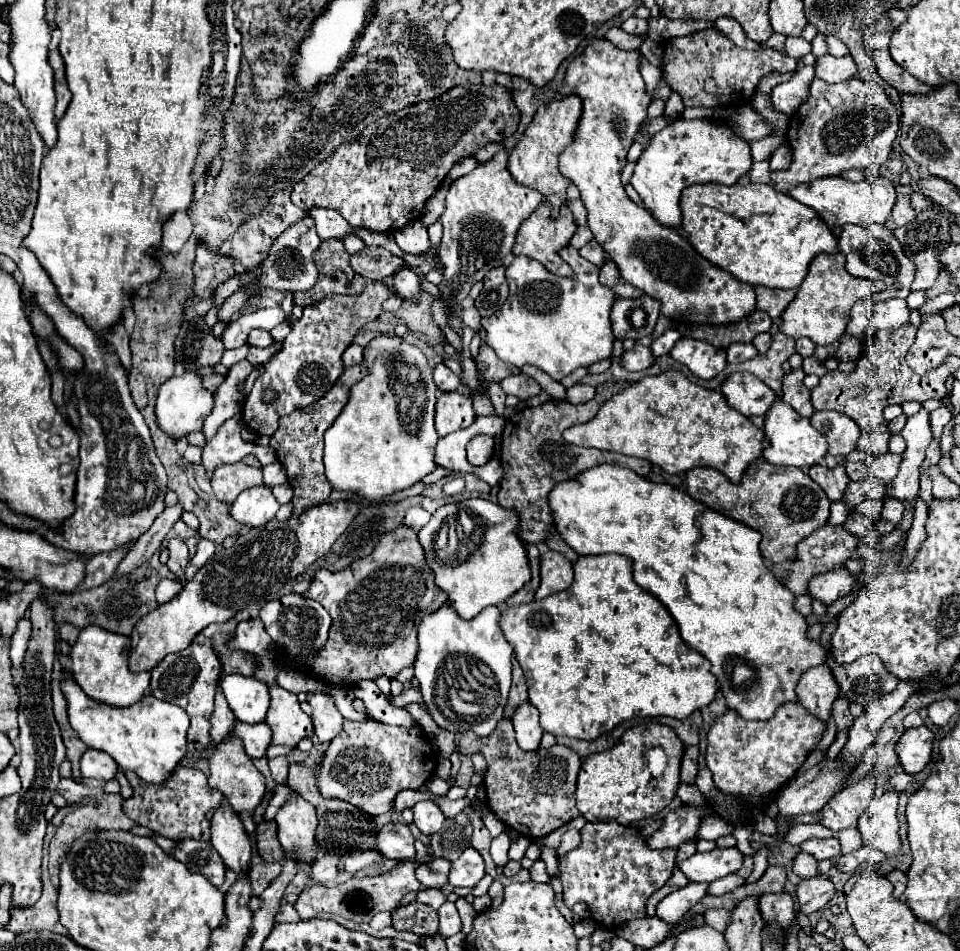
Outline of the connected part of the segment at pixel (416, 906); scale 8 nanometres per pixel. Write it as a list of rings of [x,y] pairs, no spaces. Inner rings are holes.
[[[410,903],[392,911],[392,927],[416,935],[432,935],[438,931],[438,913],[422,903]]]

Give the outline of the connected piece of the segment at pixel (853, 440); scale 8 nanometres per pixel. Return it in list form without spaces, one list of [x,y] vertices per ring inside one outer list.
[[[816,411],[810,417],[810,423],[828,441],[828,453],[824,457],[824,465],[826,467],[832,469],[838,463],[844,463],[844,457],[852,449],[856,449],[856,443],[858,443],[858,437],[860,437],[860,429],[844,413],[838,413],[838,411]]]

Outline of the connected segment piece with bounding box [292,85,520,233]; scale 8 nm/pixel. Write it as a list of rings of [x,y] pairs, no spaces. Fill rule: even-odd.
[[[484,85],[454,87],[454,89],[450,89],[446,95],[442,95],[442,97],[436,99],[436,101],[424,101],[424,103],[406,107],[406,109],[402,109],[402,111],[396,111],[396,113],[390,113],[390,115],[378,119],[374,125],[366,127],[364,133],[362,133],[358,139],[346,141],[344,145],[340,145],[340,147],[336,149],[336,153],[334,153],[330,159],[326,159],[324,163],[320,163],[318,169],[314,169],[310,175],[306,175],[306,177],[294,187],[294,191],[292,191],[292,203],[294,203],[296,207],[304,209],[304,211],[310,211],[310,209],[314,209],[314,207],[334,209],[334,211],[338,211],[352,227],[366,227],[366,229],[370,229],[370,231],[380,231],[380,233],[384,233],[384,231],[388,231],[388,229],[390,229],[390,231],[392,231],[392,229],[394,229],[394,231],[396,231],[396,229],[402,229],[404,225],[408,225],[408,221],[416,221],[418,217],[422,217],[426,201],[428,201],[428,199],[436,193],[436,189],[442,185],[444,177],[448,175],[448,171],[452,169],[454,163],[458,163],[458,161],[464,159],[464,157],[470,157],[474,151],[478,151],[480,147],[488,145],[488,143],[500,143],[500,141],[504,141],[506,137],[510,137],[510,135],[516,131],[518,121],[520,121],[520,111],[516,109],[516,105],[514,105],[514,101],[512,101],[510,91],[506,91],[504,87],[500,87],[500,85],[492,85],[492,87],[484,87]]]

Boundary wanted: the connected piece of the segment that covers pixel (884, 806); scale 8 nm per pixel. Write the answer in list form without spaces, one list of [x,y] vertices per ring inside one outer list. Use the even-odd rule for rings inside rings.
[[[888,791],[860,815],[858,829],[864,845],[870,845],[886,855],[896,855],[900,851],[898,839],[898,793]]]

